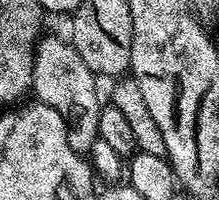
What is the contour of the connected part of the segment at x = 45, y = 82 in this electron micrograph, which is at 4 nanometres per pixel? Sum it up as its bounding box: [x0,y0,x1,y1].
[31,35,102,154]

